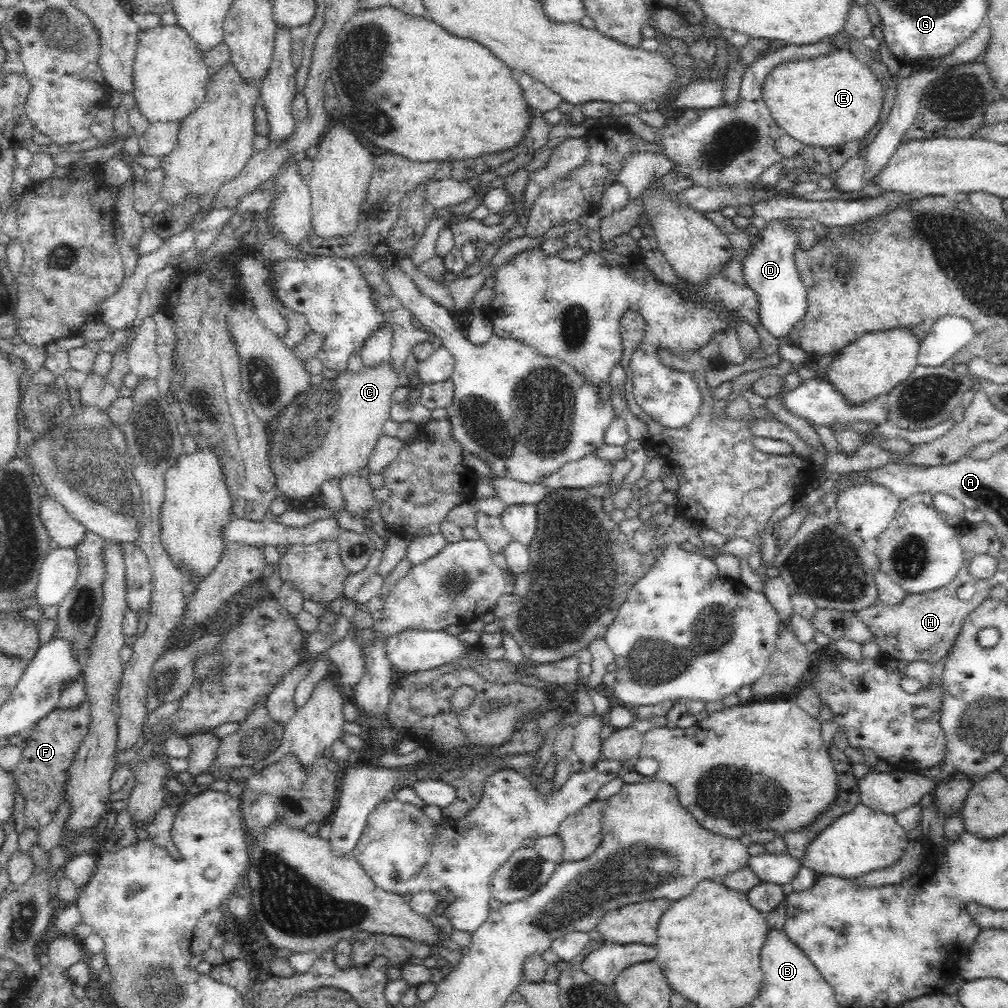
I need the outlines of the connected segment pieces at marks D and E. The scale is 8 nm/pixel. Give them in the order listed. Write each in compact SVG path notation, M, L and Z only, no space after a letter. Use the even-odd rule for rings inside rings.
M783 219L768 220L766 227L760 229L758 236L754 237L752 246L739 253L740 274L745 284L752 288L758 297L760 322L776 338L787 336L790 328L794 327L804 316L808 306L806 289L794 262L794 248L797 246L796 234L798 232L794 226L785 225L781 221Z
M836 48L834 52L820 54L816 58L784 60L776 64L768 72L762 97L783 133L815 149L828 150L836 144L866 138L880 118L884 87L867 64L860 62L848 49Z

